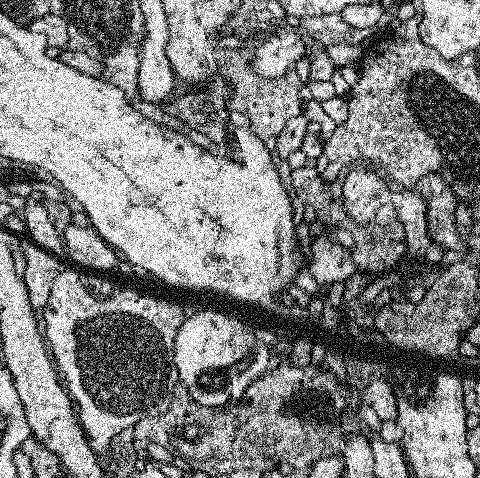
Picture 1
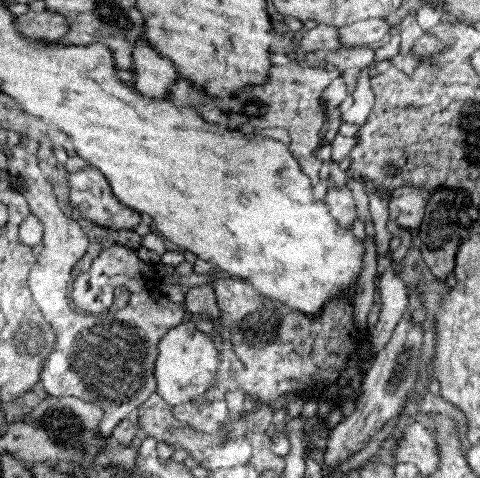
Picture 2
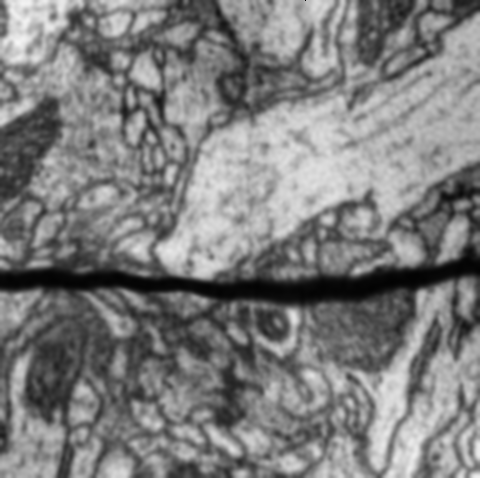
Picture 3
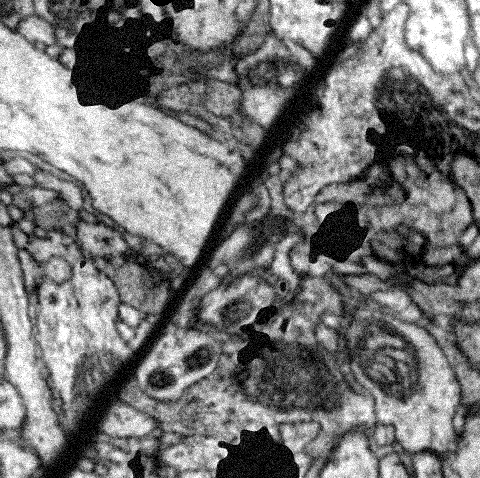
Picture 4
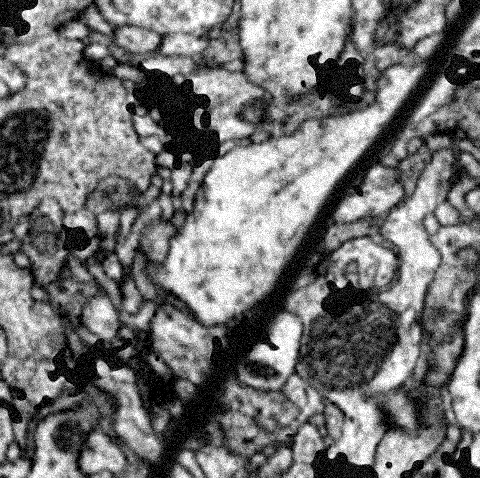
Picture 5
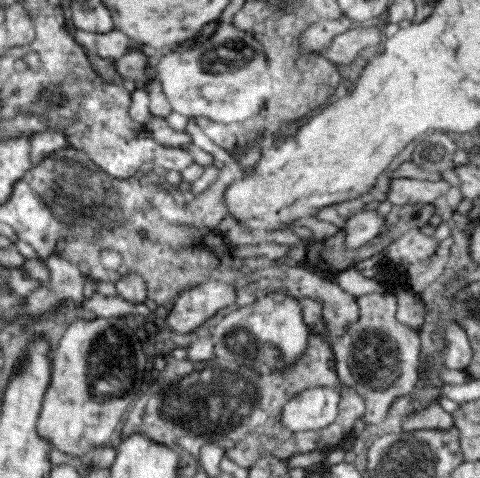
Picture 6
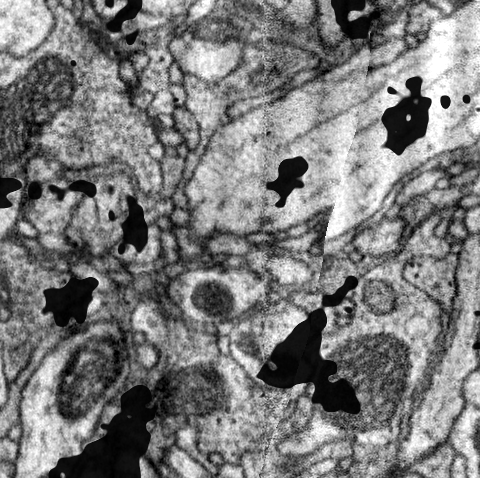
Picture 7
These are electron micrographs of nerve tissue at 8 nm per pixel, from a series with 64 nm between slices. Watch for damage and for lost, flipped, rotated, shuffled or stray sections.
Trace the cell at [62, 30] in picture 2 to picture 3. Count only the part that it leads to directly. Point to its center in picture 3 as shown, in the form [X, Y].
[396, 65]

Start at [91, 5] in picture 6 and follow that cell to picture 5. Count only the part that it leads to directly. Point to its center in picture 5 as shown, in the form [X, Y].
[139, 41]

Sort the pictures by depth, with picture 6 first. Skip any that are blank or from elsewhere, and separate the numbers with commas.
6, 4, 7, 1, 3, 5, 2

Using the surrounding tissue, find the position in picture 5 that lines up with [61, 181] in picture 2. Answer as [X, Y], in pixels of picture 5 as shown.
[411, 170]

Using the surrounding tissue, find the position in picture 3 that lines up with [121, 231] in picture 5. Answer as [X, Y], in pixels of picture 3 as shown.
[100, 227]

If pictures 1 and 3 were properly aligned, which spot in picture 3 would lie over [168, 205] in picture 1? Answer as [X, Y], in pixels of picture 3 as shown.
[292, 152]

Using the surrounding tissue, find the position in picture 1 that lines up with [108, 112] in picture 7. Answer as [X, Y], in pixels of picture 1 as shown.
[366, 122]

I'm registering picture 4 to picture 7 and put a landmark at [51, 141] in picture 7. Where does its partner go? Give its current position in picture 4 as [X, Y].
[402, 159]

